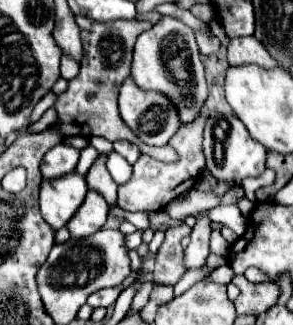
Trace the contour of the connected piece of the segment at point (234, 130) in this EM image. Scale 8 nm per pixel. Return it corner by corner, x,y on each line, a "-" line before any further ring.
215,115
207,119
203,153
207,159
207,169
215,179
237,181
237,183
245,177
261,175
265,169
265,157
267,157
267,149
255,139
251,139
249,131
235,115

